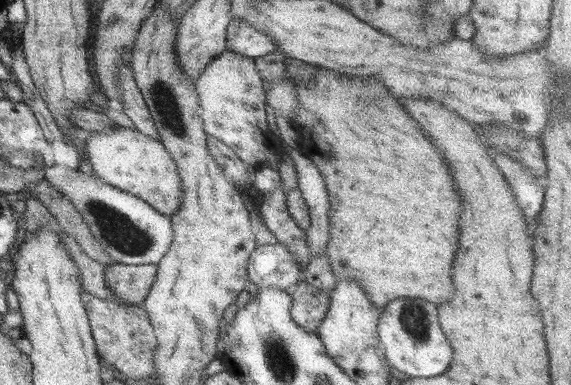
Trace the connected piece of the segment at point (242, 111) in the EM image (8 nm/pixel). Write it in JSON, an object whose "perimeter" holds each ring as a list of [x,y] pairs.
{"perimeter":[[[226,50],[218,58],[211,60],[195,79],[195,89],[203,129],[209,137],[226,144],[240,160],[255,169],[278,169],[284,156],[284,143],[272,125],[255,59]]]}

